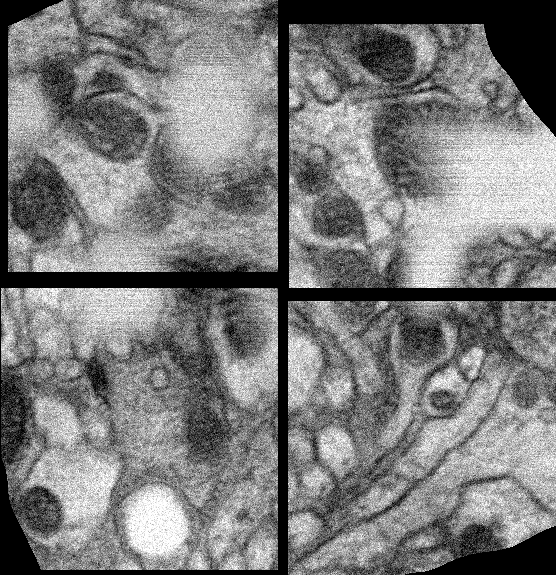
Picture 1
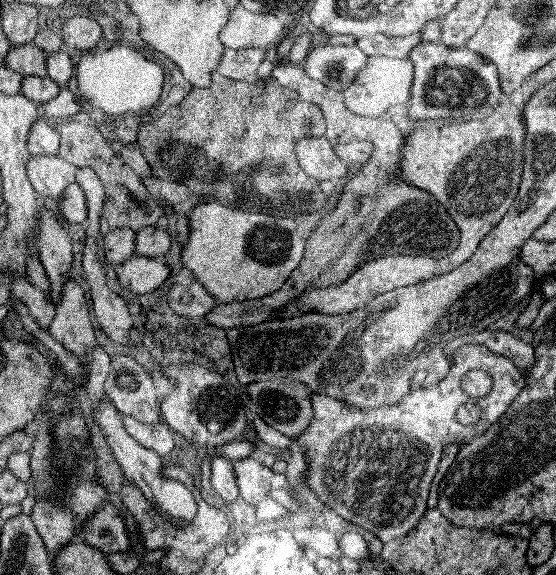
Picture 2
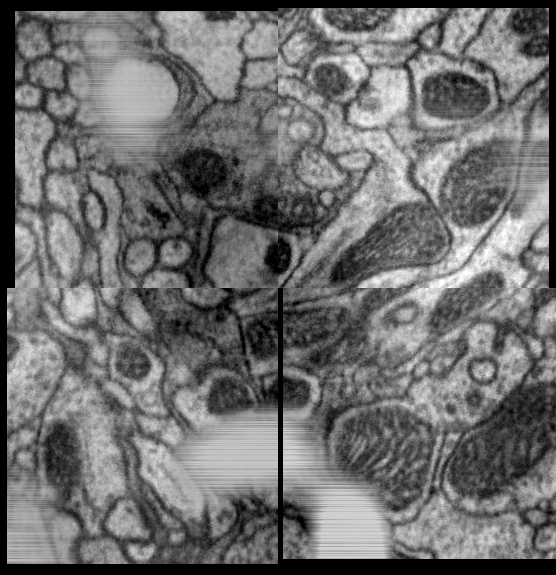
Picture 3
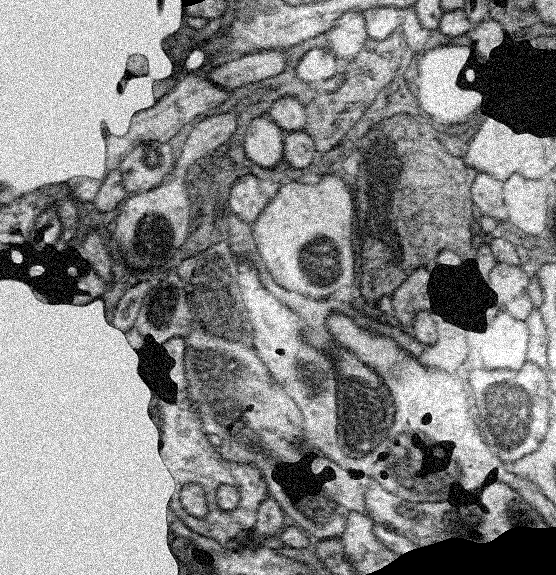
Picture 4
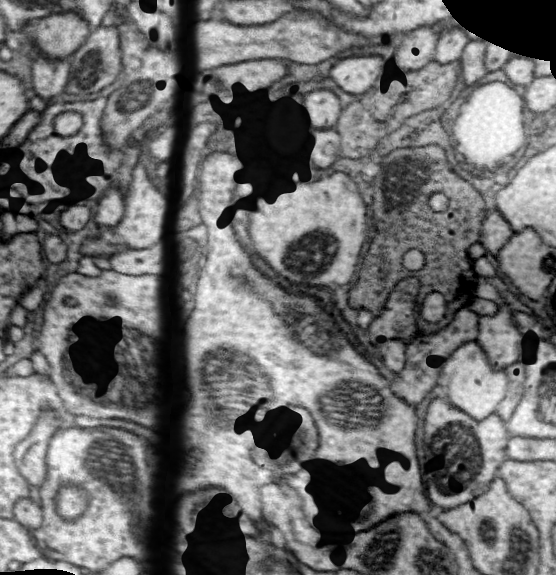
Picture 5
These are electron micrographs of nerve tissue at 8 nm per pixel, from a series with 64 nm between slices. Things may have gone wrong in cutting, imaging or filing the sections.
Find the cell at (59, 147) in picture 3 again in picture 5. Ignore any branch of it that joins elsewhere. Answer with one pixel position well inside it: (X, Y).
(450, 45)

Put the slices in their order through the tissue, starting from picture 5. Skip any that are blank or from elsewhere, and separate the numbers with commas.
5, 1, 4, 2, 3

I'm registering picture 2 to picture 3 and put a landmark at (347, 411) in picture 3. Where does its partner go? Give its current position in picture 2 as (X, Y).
(342, 428)

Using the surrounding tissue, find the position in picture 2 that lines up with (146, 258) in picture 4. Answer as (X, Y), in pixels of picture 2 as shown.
(223, 411)

